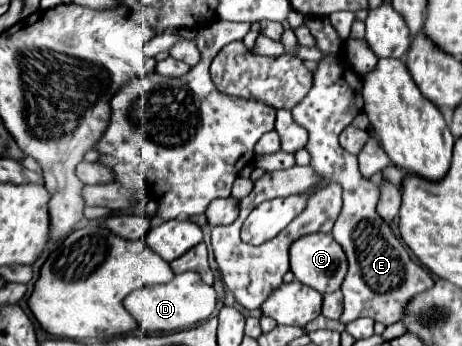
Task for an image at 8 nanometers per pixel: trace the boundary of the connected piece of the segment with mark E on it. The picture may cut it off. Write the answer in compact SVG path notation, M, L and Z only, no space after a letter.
M306 19L306 27L318 39L318 49L326 57L318 63L318 71L314 73L312 91L304 97L304 103L298 103L292 109L292 115L294 115L294 121L298 125L302 125L310 133L310 139L308 139L308 145L306 145L306 149L312 155L312 163L310 165L316 169L318 175L322 175L322 179L326 183L336 181L344 189L344 207L342 207L342 213L340 213L340 217L336 221L336 229L332 231L334 239L342 245L342 249L344 249L344 253L348 257L348 265L350 265L348 273L344 277L344 283L342 283L344 313L342 313L340 321L342 323L350 323L350 321L354 321L358 317L372 317L374 321L380 321L384 325L392 325L392 323L402 321L406 305L418 293L434 287L434 279L432 279L432 275L422 265L414 263L414 259L410 257L410 249L406 247L406 243L400 237L394 237L390 225L376 213L376 203L380 199L378 185L374 185L370 179L362 177L362 173L358 171L358 159L356 159L356 155L344 151L340 147L340 143L338 143L338 135L348 125L348 119L352 123L352 119L358 113L362 113L362 107L364 107L364 101L362 101L362 79L352 71L352 67L350 67L350 73L348 73L346 63L340 59L340 53L342 53L342 47L344 47L342 39L338 37L336 29L330 25L328 19Z

